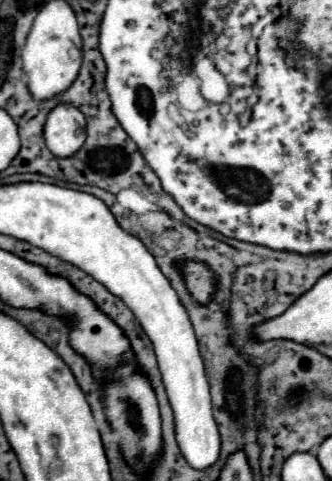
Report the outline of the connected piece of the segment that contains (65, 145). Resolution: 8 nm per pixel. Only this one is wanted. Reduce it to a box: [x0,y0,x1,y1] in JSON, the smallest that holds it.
[45,105,85,159]

